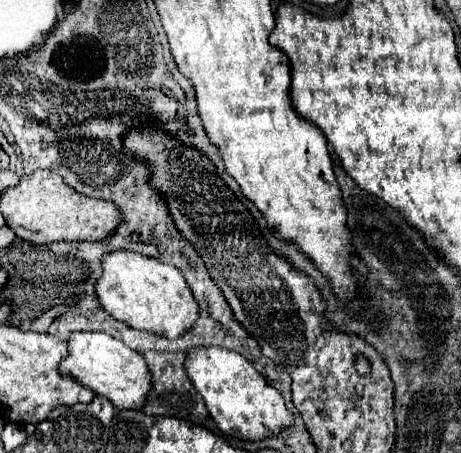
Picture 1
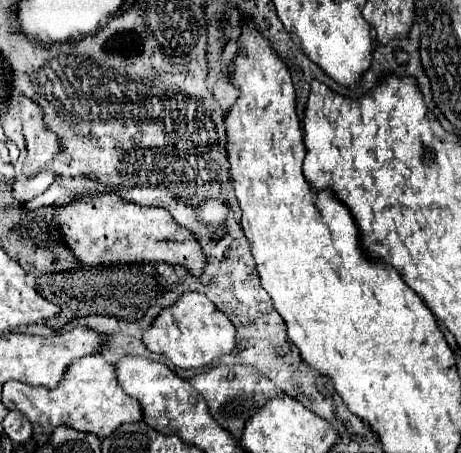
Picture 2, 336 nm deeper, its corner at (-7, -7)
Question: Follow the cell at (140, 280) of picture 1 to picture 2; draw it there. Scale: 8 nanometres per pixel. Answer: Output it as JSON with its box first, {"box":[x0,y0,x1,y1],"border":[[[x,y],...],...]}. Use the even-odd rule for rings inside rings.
{"box":[144,291,234,369],"border":[[[186,291],[174,305],[164,307],[144,331],[144,345],[152,353],[160,353],[170,359],[172,365],[180,369],[198,369],[210,365],[224,353],[230,353],[234,347],[234,325],[226,319],[214,303],[196,291]]]}

